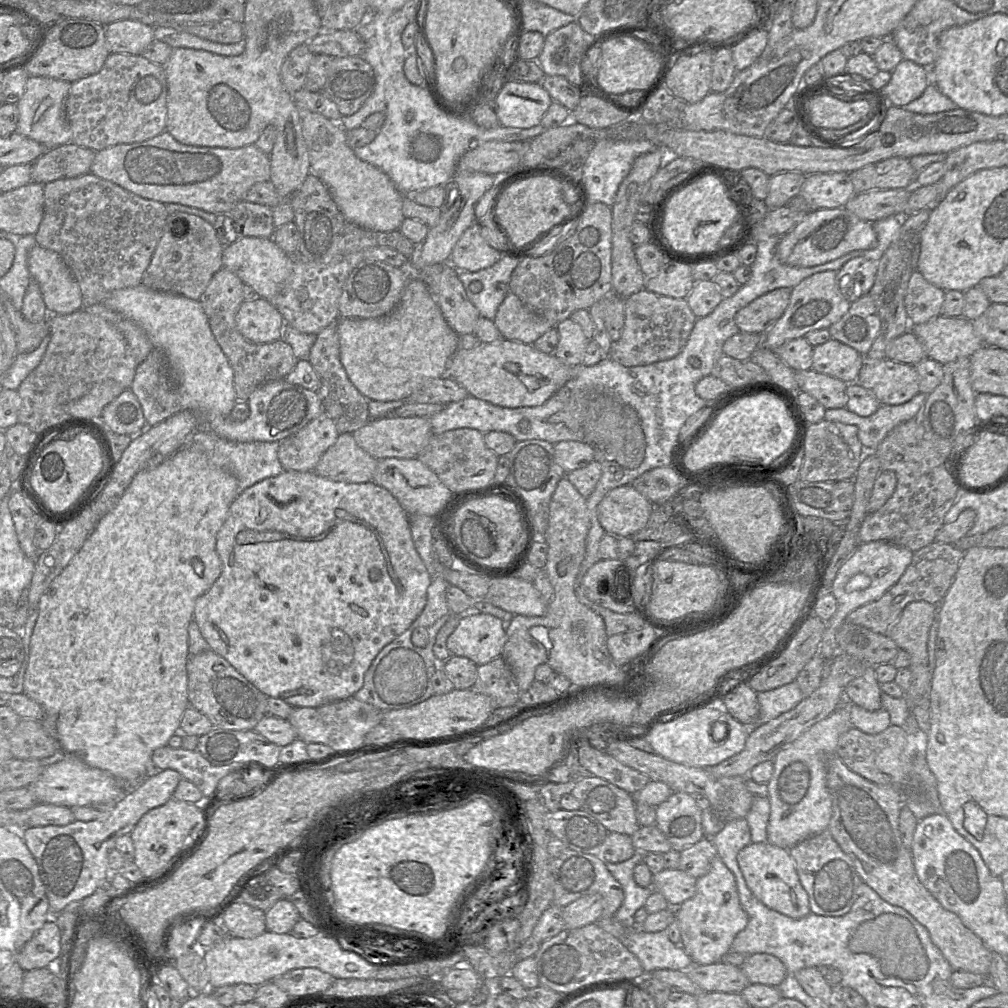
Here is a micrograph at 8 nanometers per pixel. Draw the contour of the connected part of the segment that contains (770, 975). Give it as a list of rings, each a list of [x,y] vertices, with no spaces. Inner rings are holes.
[[[766,953],[748,955],[740,968],[750,984],[777,987],[787,975],[787,969],[783,962],[777,957]]]

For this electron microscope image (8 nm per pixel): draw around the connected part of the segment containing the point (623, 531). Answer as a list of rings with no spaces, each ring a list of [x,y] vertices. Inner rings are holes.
[[[632,485],[610,490],[597,506],[597,518],[605,533],[630,537],[647,524],[654,505]]]

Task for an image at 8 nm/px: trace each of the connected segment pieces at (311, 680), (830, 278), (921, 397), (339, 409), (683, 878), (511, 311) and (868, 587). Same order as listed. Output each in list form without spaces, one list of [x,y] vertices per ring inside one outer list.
[[[284,470],[281,474],[259,481],[246,490],[240,492],[231,504],[228,517],[217,533],[216,549],[222,561],[222,573],[213,586],[205,594],[197,598],[193,619],[199,626],[202,636],[209,644],[211,650],[224,657],[241,675],[243,675],[266,696],[282,699],[293,707],[318,707],[330,702],[353,697],[353,695],[362,687],[364,683],[364,674],[370,667],[377,654],[384,646],[405,632],[421,614],[427,601],[427,589],[432,581],[432,577],[430,576],[425,564],[414,546],[410,529],[409,515],[388,490],[375,484],[373,481],[365,483],[333,481],[318,475],[314,471]]]
[[[827,270],[802,280],[791,289],[789,304],[782,316],[765,332],[761,346],[774,351],[784,343],[804,337],[808,332],[828,329],[850,308],[836,283],[837,271]]]
[[[919,392],[900,405],[881,404],[878,410],[868,417],[859,416],[846,408],[826,409],[824,419],[855,426],[858,439],[865,451],[875,452],[893,428],[918,415],[928,395]]]
[[[337,321],[316,334],[316,340],[310,350],[309,362],[321,381],[318,394],[322,400],[323,412],[333,420],[339,433],[352,433],[363,427],[370,420],[369,399],[352,384],[340,361]]]
[[[664,869],[652,876],[652,889],[660,892],[670,907],[677,908],[696,893],[697,878],[680,869]]]
[[[511,292],[506,294],[493,321],[502,339],[530,345],[548,330],[555,328],[555,325],[526,307]]]
[[[885,541],[860,543],[854,553],[840,567],[832,585],[831,593],[835,596],[838,608],[826,622],[823,633],[822,654],[826,661],[838,653],[836,634],[847,615],[853,610],[880,599],[904,574],[911,563],[913,553],[910,549]]]

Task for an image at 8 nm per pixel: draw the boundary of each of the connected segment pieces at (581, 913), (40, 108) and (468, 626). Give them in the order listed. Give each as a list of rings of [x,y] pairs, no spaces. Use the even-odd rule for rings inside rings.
[[[600,894],[583,896],[562,908],[565,929],[596,923],[602,916],[603,899]]]
[[[29,76],[24,94],[17,103],[17,132],[45,145],[48,149],[72,142],[72,130],[66,113],[71,83],[41,76]]]
[[[470,611],[460,617],[459,623],[447,639],[451,655],[466,657],[477,665],[483,665],[501,656],[507,641],[507,625],[501,619],[481,612]]]

